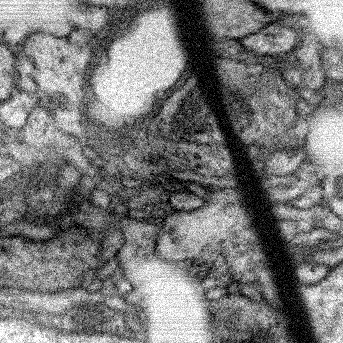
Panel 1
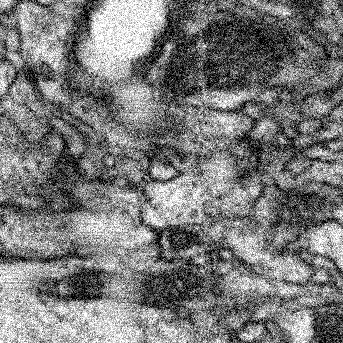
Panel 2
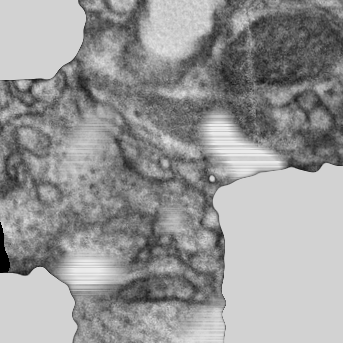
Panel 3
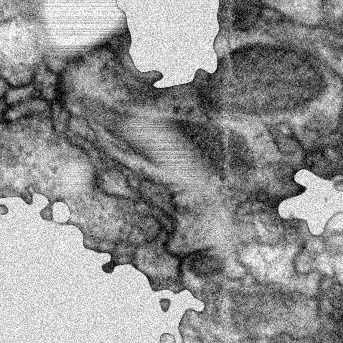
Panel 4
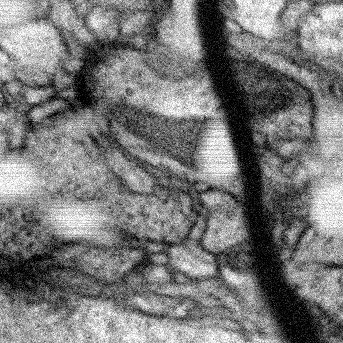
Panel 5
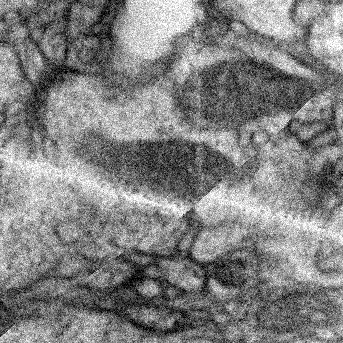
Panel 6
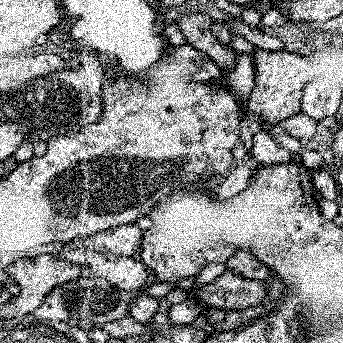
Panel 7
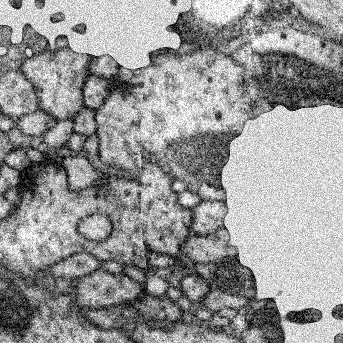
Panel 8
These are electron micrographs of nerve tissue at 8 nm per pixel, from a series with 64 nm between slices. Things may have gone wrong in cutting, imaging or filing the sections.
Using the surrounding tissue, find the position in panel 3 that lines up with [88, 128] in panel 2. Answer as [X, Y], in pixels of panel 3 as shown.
[142, 131]

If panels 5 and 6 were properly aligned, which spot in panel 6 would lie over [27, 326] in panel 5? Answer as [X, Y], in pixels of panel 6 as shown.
[24, 342]

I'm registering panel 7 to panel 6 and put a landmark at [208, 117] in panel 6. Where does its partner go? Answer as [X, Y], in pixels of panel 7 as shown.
[75, 132]

